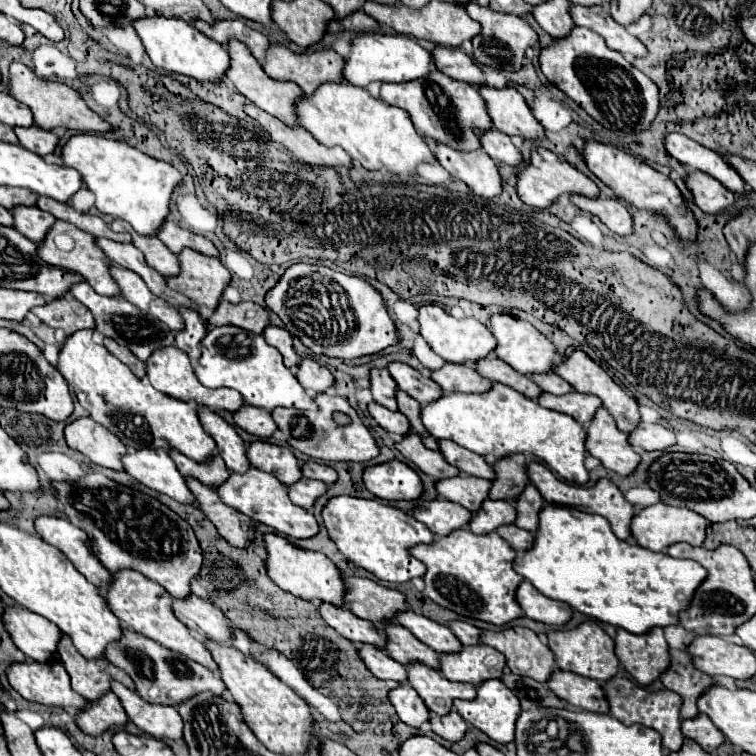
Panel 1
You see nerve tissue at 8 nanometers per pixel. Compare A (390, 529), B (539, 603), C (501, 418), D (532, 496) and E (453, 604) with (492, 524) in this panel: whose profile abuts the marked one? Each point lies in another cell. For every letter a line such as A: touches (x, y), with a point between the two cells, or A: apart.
A: apart
B: apart
C: apart
D: touches (516, 512)
E: touches (480, 534)

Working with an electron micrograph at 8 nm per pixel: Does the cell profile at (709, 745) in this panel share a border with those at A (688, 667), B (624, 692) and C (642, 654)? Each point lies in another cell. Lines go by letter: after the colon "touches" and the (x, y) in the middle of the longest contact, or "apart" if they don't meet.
A: touches (690, 718)
B: touches (681, 729)
C: apart

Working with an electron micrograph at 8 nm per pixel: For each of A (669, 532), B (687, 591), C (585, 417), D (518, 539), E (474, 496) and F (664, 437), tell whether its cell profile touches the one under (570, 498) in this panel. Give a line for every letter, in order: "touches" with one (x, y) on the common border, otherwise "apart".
A: touches (630, 524)
B: touches (591, 513)
C: apart
D: apart
E: apart
F: apart

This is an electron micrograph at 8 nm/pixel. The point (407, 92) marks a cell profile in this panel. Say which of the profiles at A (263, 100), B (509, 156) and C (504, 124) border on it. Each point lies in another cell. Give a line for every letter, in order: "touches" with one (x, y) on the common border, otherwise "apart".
A: apart
B: touches (477, 135)
C: touches (485, 105)

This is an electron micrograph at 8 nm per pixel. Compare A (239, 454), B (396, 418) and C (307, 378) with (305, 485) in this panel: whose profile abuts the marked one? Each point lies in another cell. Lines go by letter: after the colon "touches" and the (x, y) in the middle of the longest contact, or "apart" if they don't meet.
A: apart
B: apart
C: apart

